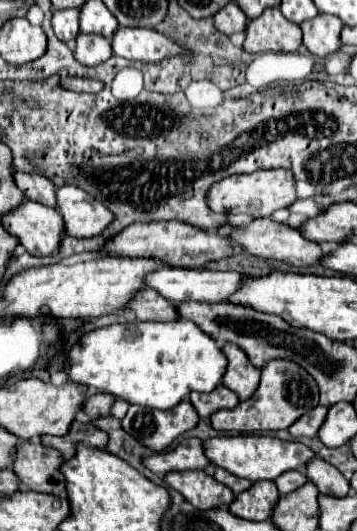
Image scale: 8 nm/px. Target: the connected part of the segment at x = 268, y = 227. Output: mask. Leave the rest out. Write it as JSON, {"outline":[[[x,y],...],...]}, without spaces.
{"outline":[[[254,219],[250,225],[236,225],[236,227],[238,229],[230,233],[230,237],[234,239],[234,243],[238,243],[242,249],[246,249],[252,255],[258,255],[264,259],[276,259],[282,263],[290,263],[294,267],[310,267],[320,263],[320,259],[324,257],[320,243],[306,239],[300,233],[300,229],[288,227],[284,223],[276,223],[272,219]]]}

